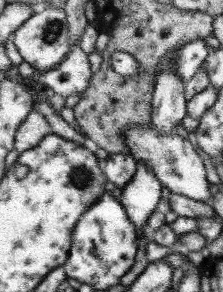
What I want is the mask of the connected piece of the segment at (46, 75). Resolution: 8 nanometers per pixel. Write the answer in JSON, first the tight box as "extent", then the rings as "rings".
{"extent":[35,46,93,98],"rings":[[[76,46],[56,71],[37,73],[35,77],[49,93],[55,92],[65,98],[72,93],[84,95],[93,75],[87,54],[81,46]]]}

